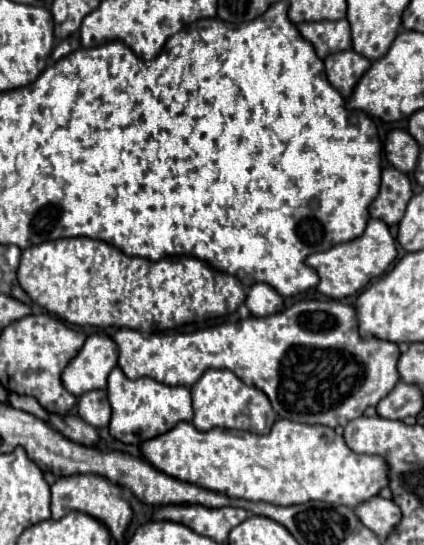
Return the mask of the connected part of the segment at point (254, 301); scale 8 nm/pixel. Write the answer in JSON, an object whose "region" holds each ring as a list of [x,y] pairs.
{"region":[[[255,283],[249,289],[247,301],[245,301],[251,315],[255,315],[255,317],[273,315],[273,313],[277,313],[277,311],[281,311],[285,307],[283,303],[285,303],[283,297],[273,287],[269,287],[267,283]]]}

